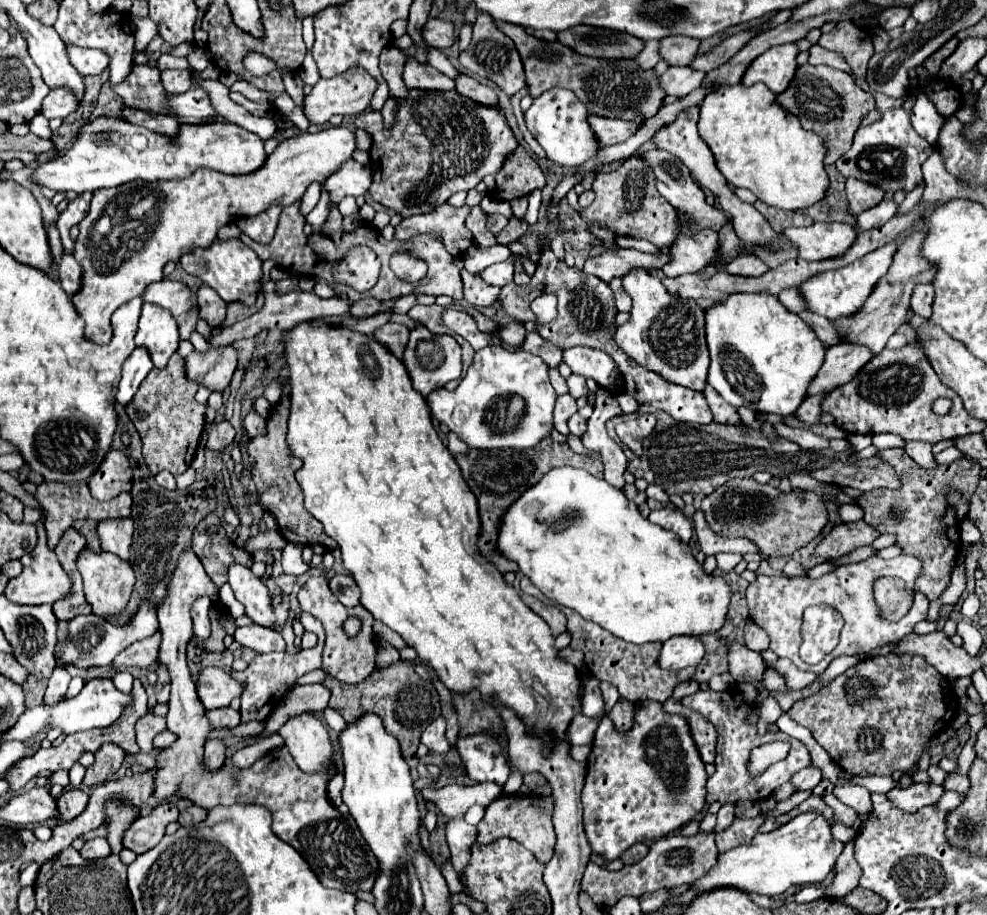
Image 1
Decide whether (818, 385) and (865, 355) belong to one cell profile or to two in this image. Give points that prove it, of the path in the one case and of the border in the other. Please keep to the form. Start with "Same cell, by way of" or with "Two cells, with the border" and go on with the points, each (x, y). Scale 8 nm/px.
Same cell, by way of (824, 381)

